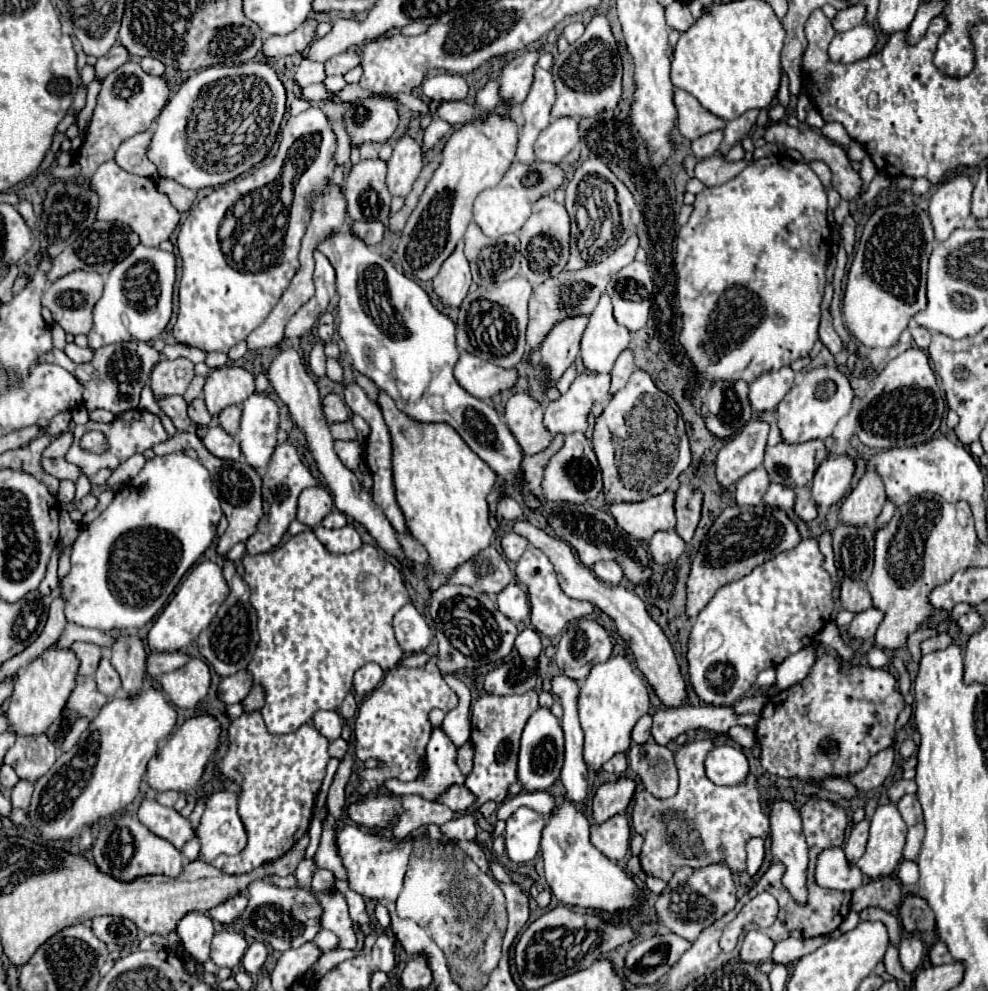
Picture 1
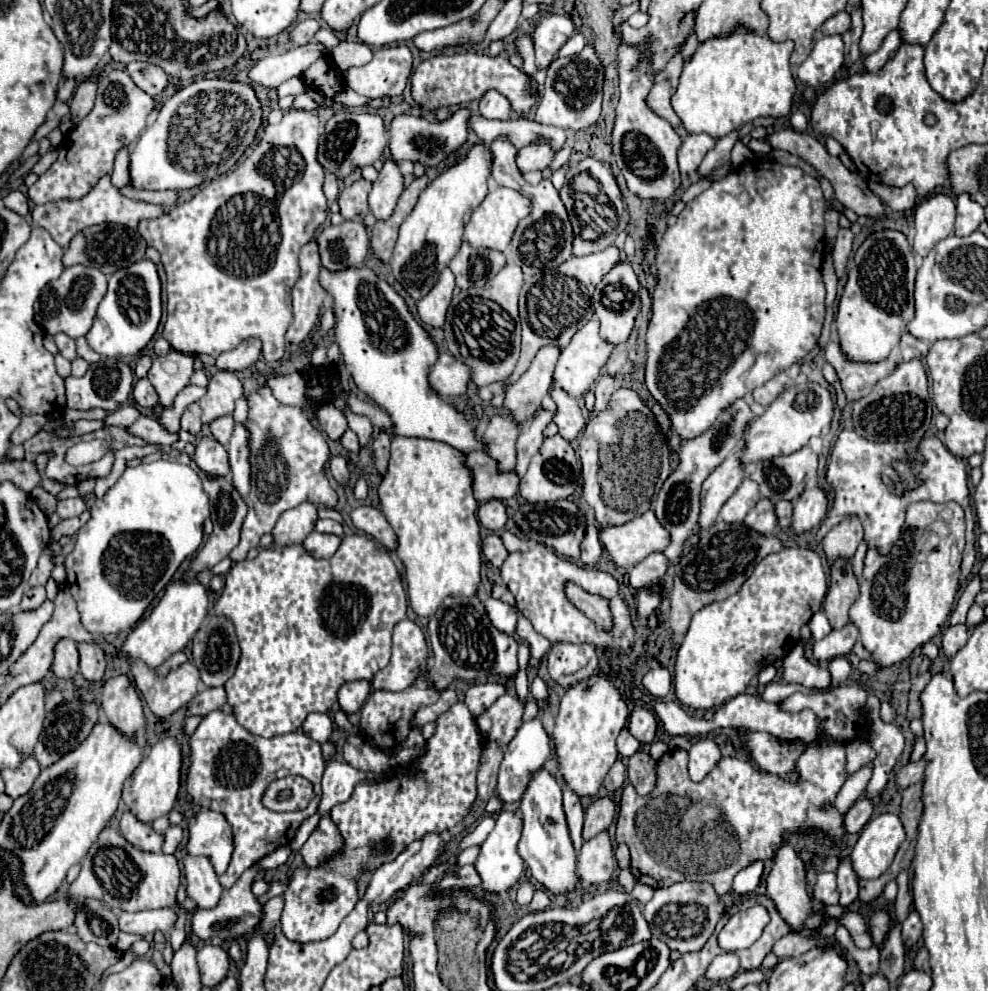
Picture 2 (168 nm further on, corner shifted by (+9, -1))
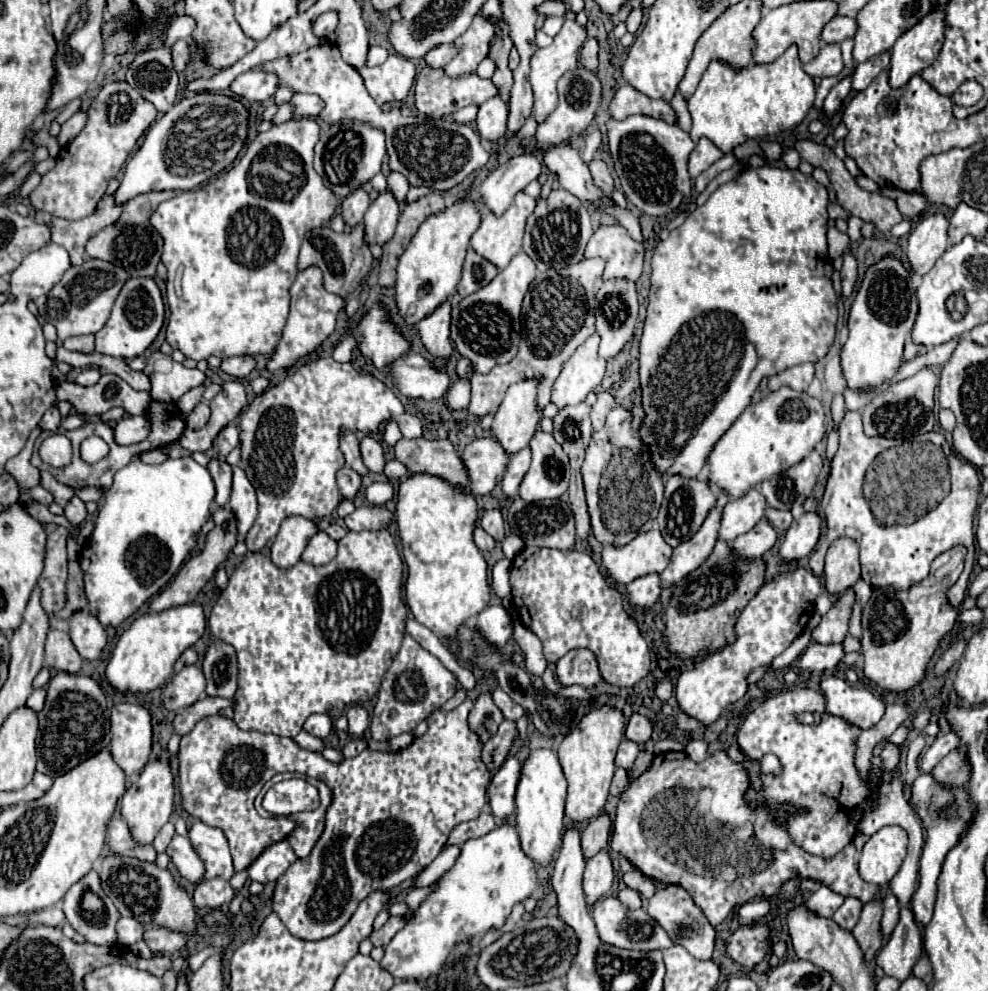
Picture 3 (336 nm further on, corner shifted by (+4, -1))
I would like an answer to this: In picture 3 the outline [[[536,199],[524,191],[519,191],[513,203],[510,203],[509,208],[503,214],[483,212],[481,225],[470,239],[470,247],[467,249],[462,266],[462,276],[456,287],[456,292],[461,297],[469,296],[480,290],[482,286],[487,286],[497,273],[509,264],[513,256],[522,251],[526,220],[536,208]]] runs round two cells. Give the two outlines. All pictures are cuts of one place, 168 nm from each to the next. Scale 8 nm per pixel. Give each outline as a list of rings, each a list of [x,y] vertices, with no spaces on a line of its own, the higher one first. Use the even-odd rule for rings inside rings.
[[[519,191],[513,203],[510,203],[509,208],[503,214],[496,215],[491,211],[483,212],[481,225],[470,239],[470,247],[497,266],[499,271],[503,270],[513,259],[513,256],[522,251],[526,220],[536,208],[536,199],[524,191]]]
[[[468,247],[456,292],[461,297],[469,296],[480,290],[482,286],[487,286],[498,272],[500,271],[497,266],[477,254],[473,248]]]

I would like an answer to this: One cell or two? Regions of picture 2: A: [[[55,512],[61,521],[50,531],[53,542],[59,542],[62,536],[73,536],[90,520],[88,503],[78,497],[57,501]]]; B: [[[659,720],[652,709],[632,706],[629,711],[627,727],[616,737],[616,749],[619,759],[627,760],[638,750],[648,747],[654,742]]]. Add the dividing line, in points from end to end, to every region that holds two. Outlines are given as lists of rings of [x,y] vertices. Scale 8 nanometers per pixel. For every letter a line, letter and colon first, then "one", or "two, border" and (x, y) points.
A: two, border (87, 509), (77, 516), (61, 519)
B: two, border (627, 727), (626, 729), (643, 746)

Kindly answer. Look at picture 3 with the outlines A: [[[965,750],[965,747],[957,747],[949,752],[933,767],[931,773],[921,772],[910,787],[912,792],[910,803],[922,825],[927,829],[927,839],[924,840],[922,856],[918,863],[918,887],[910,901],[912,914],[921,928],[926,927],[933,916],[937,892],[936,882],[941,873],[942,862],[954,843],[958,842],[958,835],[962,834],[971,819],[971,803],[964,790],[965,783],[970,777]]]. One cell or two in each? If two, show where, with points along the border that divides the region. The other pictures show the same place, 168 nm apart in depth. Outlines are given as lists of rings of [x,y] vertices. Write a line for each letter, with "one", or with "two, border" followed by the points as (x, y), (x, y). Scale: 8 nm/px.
A: two, border (931, 773), (931, 776), (943, 786), (963, 787)

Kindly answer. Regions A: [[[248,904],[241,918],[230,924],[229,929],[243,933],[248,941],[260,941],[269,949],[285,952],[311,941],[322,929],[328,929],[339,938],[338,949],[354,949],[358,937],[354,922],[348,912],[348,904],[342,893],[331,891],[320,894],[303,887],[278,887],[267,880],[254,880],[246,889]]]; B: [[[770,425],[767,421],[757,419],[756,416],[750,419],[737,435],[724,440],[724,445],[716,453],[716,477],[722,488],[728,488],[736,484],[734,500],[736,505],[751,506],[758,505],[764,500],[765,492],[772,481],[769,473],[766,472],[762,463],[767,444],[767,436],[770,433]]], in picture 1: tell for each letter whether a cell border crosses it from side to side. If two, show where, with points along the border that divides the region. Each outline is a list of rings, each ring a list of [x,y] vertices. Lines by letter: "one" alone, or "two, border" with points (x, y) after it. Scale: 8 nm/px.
A: two, border (314, 892), (313, 894), (321, 907), (318, 923), (322, 928)
B: two, border (761, 466), (759, 465), (749, 470), (736, 483)

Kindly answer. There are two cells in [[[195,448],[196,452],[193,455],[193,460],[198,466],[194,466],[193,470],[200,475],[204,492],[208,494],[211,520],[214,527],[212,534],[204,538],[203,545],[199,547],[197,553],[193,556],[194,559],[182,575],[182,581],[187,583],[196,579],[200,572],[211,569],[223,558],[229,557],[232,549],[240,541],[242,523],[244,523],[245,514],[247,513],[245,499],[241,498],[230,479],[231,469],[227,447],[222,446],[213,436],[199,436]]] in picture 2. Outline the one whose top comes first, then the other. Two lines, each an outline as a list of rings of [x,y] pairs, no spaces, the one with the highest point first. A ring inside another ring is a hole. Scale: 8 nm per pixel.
[[[199,436],[195,448],[193,460],[204,474],[209,478],[230,477],[227,447],[222,446],[213,436]]]
[[[194,466],[193,470],[200,475],[204,492],[208,494],[211,520],[214,523],[214,527],[212,534],[204,538],[203,545],[199,547],[197,553],[193,556],[194,559],[182,575],[182,581],[187,583],[196,579],[200,572],[202,573],[204,570],[211,569],[216,566],[218,562],[221,562],[223,558],[229,557],[232,549],[234,549],[240,541],[242,523],[244,523],[245,514],[247,513],[245,499],[241,498],[240,494],[238,494],[230,477],[209,478],[209,476],[204,474],[198,466]]]

